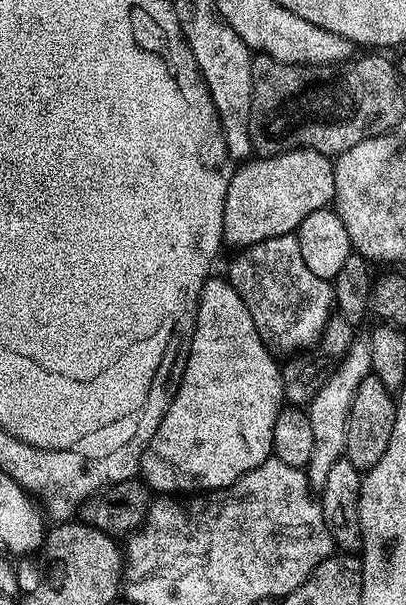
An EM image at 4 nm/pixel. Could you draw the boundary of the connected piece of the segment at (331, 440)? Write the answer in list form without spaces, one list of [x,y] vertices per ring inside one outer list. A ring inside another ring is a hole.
[[[354,340],[353,346],[341,362],[337,364],[336,371],[319,387],[315,399],[311,399],[307,412],[311,419],[311,432],[315,438],[315,451],[311,451],[311,459],[307,466],[309,488],[320,491],[323,483],[327,483],[327,474],[339,458],[345,456],[347,443],[347,423],[351,415],[351,403],[355,399],[355,391],[359,391],[359,383],[367,379],[373,372],[373,350],[368,340]]]

